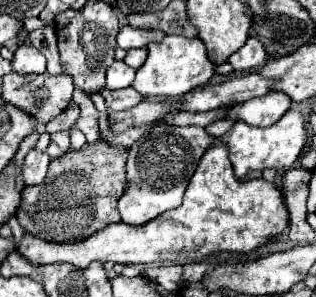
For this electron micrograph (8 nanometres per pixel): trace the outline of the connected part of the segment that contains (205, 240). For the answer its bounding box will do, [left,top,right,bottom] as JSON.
[19,144,289,270]

